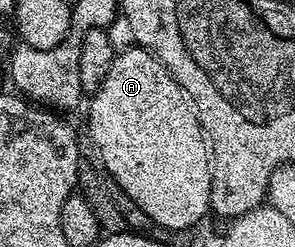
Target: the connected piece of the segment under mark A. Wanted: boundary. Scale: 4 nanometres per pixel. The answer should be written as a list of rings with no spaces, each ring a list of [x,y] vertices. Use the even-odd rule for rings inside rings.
[[[131,45],[126,50],[117,53],[116,58],[110,64],[110,72],[106,72],[106,80],[96,89],[95,94],[91,95],[88,106],[88,130],[90,140],[96,146],[100,159],[104,162],[104,167],[108,169],[116,178],[116,183],[123,188],[126,196],[150,216],[159,226],[164,226],[168,230],[192,230],[207,215],[210,210],[210,188],[212,187],[212,164],[210,161],[210,147],[205,139],[204,131],[200,129],[200,119],[189,99],[186,97],[179,84],[172,79],[172,74],[167,68],[158,61],[149,50],[143,50],[138,45]],[[188,130],[194,130],[192,138],[187,138]]]

